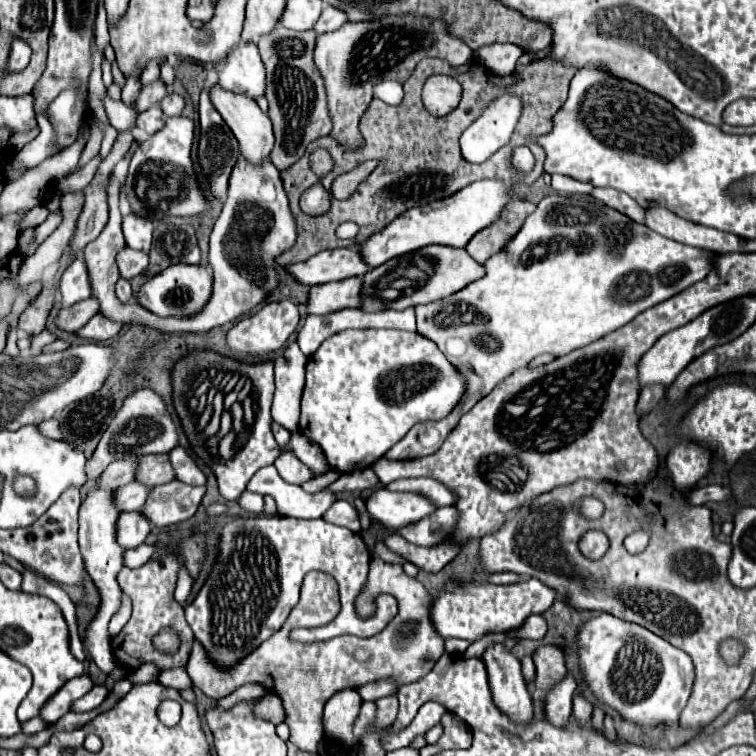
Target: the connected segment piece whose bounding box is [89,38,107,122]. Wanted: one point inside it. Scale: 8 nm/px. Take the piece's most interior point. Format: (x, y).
(96, 87)

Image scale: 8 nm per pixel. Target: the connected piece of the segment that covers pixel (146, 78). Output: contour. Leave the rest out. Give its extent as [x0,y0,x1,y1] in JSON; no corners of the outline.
[141,60,160,84]

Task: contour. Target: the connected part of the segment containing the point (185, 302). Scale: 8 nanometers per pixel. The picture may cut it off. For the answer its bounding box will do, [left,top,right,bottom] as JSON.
[137,262,211,316]

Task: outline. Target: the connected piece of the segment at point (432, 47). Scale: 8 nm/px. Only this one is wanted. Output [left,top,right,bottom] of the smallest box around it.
[313,16,473,150]

